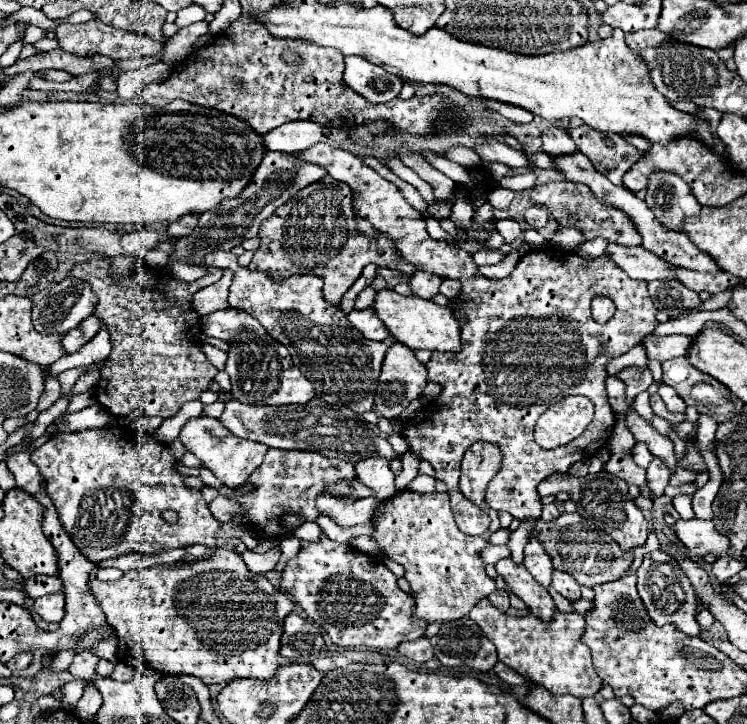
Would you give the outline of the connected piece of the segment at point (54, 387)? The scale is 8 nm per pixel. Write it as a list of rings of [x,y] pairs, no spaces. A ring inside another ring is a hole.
[[[49,376],[49,378],[45,380],[45,396],[41,396],[37,408],[39,408],[39,410],[49,408],[57,398],[59,398],[59,378],[57,378],[57,376]]]

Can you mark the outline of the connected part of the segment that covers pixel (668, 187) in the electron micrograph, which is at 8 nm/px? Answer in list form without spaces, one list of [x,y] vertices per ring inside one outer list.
[[[655,172],[651,176],[645,202],[663,228],[683,232],[683,220],[701,212],[701,204],[689,192],[689,186],[675,174]]]

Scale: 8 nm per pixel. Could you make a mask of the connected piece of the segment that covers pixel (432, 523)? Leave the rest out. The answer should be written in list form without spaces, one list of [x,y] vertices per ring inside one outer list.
[[[399,490],[389,500],[381,500],[373,512],[373,534],[371,538],[379,544],[379,548],[395,562],[405,568],[405,578],[411,586],[411,596],[415,600],[413,616],[425,620],[427,624],[433,622],[449,622],[459,620],[469,614],[473,604],[487,598],[491,592],[497,590],[497,584],[485,572],[485,562],[481,558],[481,550],[489,546],[489,536],[493,532],[485,532],[483,536],[469,536],[463,534],[451,514],[451,502],[447,492],[429,492],[419,494],[413,490]]]

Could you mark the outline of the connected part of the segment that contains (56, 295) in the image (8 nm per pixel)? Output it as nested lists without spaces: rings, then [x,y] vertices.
[[[65,278],[63,282],[55,284],[35,306],[33,306],[33,326],[41,332],[57,332],[65,334],[73,330],[81,320],[93,314],[97,308],[97,294],[91,290],[89,282],[77,278]]]

